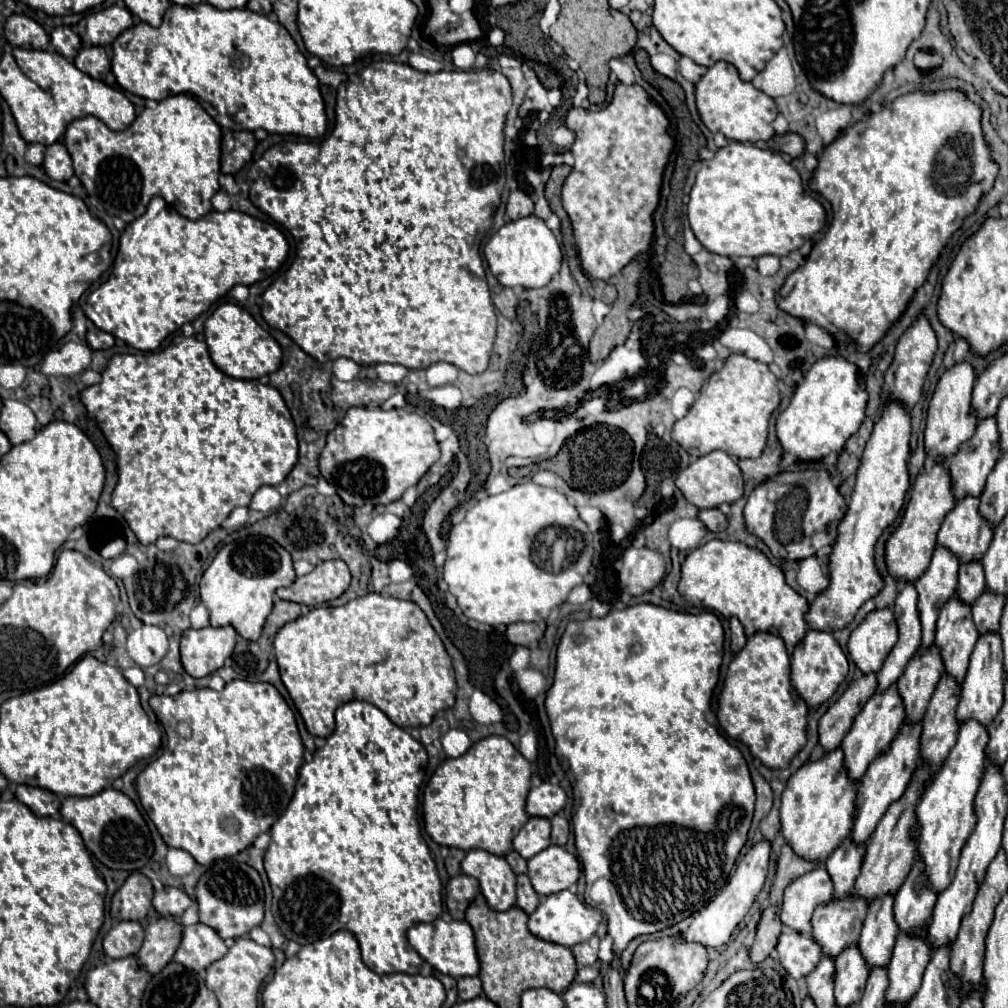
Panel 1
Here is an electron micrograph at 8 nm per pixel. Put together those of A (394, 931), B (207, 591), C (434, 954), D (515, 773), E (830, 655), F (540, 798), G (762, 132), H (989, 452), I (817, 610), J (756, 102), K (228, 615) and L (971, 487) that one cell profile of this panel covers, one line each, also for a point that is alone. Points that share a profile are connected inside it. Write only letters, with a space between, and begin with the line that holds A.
A
B K
C
D
E
F
G J
H L
I

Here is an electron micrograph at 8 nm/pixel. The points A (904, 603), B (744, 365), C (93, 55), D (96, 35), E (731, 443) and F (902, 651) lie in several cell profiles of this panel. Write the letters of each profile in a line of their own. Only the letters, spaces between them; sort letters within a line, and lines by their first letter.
A F
B E
C
D

